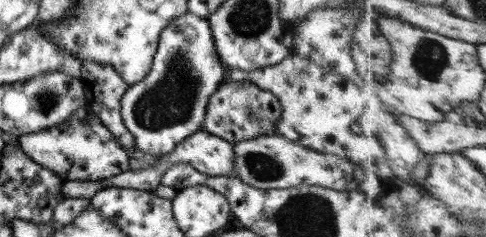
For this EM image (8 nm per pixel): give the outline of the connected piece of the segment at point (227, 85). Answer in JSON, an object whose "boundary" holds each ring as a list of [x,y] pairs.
{"boundary":[[[224,82],[210,96],[206,107],[203,127],[206,132],[238,143],[260,135],[276,134],[276,124],[281,117],[279,99],[272,93],[260,89],[254,82]]]}

